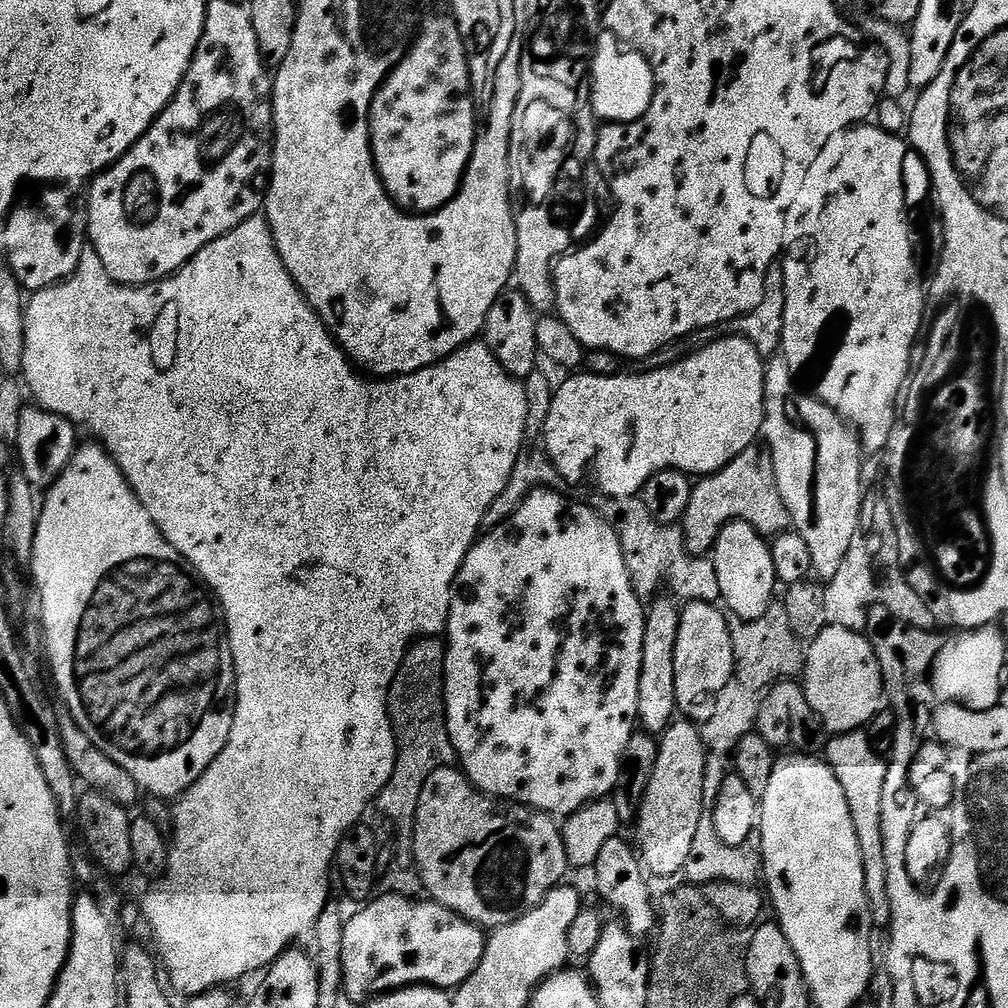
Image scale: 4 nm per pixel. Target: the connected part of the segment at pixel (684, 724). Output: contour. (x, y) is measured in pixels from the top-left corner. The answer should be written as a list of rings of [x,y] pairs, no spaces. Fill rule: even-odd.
[[[687,718],[670,723],[659,737],[654,770],[642,789],[638,811],[634,816],[634,844],[643,867],[651,875],[653,872],[656,876],[679,877],[684,871],[694,833],[706,808],[704,756],[706,749],[701,729]]]

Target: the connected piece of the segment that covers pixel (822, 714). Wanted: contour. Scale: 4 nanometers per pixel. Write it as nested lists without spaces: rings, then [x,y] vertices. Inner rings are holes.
[[[825,626],[807,645],[806,659],[802,669],[802,687],[808,705],[812,707],[813,717],[817,721],[820,719],[832,734],[863,729],[882,708],[884,680],[880,676],[876,655],[867,636],[854,629]]]

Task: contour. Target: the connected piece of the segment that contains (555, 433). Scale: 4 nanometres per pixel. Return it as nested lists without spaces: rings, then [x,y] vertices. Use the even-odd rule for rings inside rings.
[[[730,336],[719,338],[712,343],[705,343],[689,355],[685,355],[675,362],[665,363],[663,368],[654,368],[644,372],[632,372],[617,376],[593,376],[583,374],[572,374],[568,381],[561,388],[557,387],[552,394],[552,405],[544,419],[542,437],[544,436],[543,451],[549,460],[552,461],[552,467],[555,475],[560,476],[570,483],[576,484],[583,478],[587,472],[592,472],[596,479],[596,484],[605,493],[608,498],[632,498],[639,493],[640,487],[649,480],[655,472],[664,472],[668,468],[674,468],[677,472],[691,474],[696,478],[703,478],[716,472],[719,468],[725,468],[735,456],[742,454],[757,443],[761,435],[760,427],[764,421],[764,370],[766,367],[765,357],[742,336]]]

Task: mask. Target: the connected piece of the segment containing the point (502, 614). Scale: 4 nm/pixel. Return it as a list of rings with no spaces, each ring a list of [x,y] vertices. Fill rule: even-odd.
[[[548,486],[532,489],[508,519],[496,528],[487,529],[477,539],[460,563],[446,617],[444,717],[448,720],[448,737],[456,748],[459,767],[479,791],[556,818],[567,818],[585,804],[607,797],[621,783],[620,763],[638,720],[636,703],[646,608],[640,605],[641,597],[632,589],[615,528],[597,509],[595,512],[584,504],[575,504],[552,490]]]

